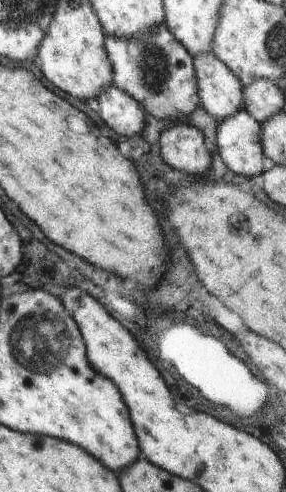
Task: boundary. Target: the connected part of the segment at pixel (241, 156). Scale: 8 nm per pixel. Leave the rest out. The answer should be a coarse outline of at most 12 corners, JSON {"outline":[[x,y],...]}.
{"outline":[[245,109],[218,123],[223,163],[240,176],[268,161],[260,123]]}

